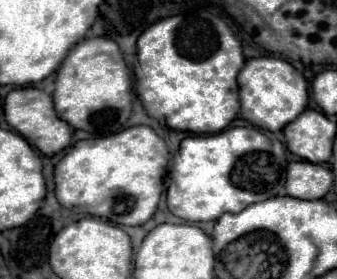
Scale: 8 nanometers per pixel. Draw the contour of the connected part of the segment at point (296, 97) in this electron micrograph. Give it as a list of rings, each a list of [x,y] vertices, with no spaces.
[[[273,56],[251,58],[237,76],[241,118],[257,128],[279,132],[307,108],[307,82],[289,62]]]

